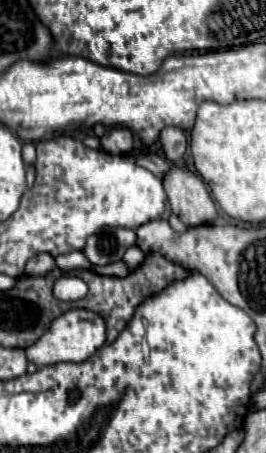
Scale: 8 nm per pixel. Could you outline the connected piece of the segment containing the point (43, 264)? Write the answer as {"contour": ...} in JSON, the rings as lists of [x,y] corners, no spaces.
{"contour":[[[40,253],[26,263],[26,273],[50,273],[54,267],[54,257],[50,253]]]}

